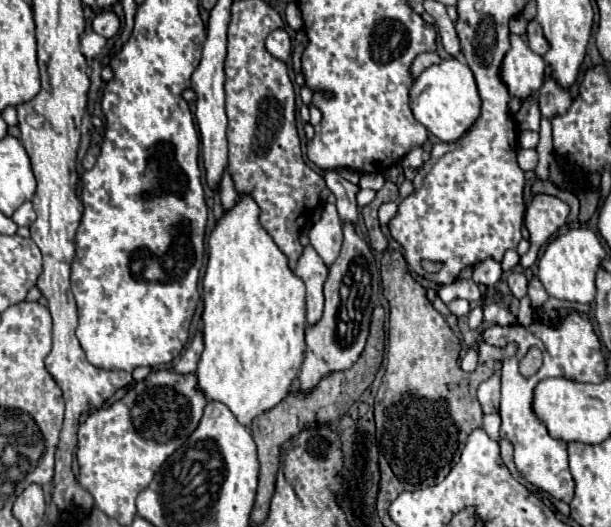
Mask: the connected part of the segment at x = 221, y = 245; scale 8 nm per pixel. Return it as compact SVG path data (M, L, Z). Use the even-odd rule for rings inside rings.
M240 195L232 211L224 213L208 241L208 267L204 275L202 335L204 351L196 369L196 389L208 399L224 403L244 427L264 411L276 407L290 395L304 361L306 303L304 283L290 271L286 255L276 247L258 221L260 209L250 195Z

